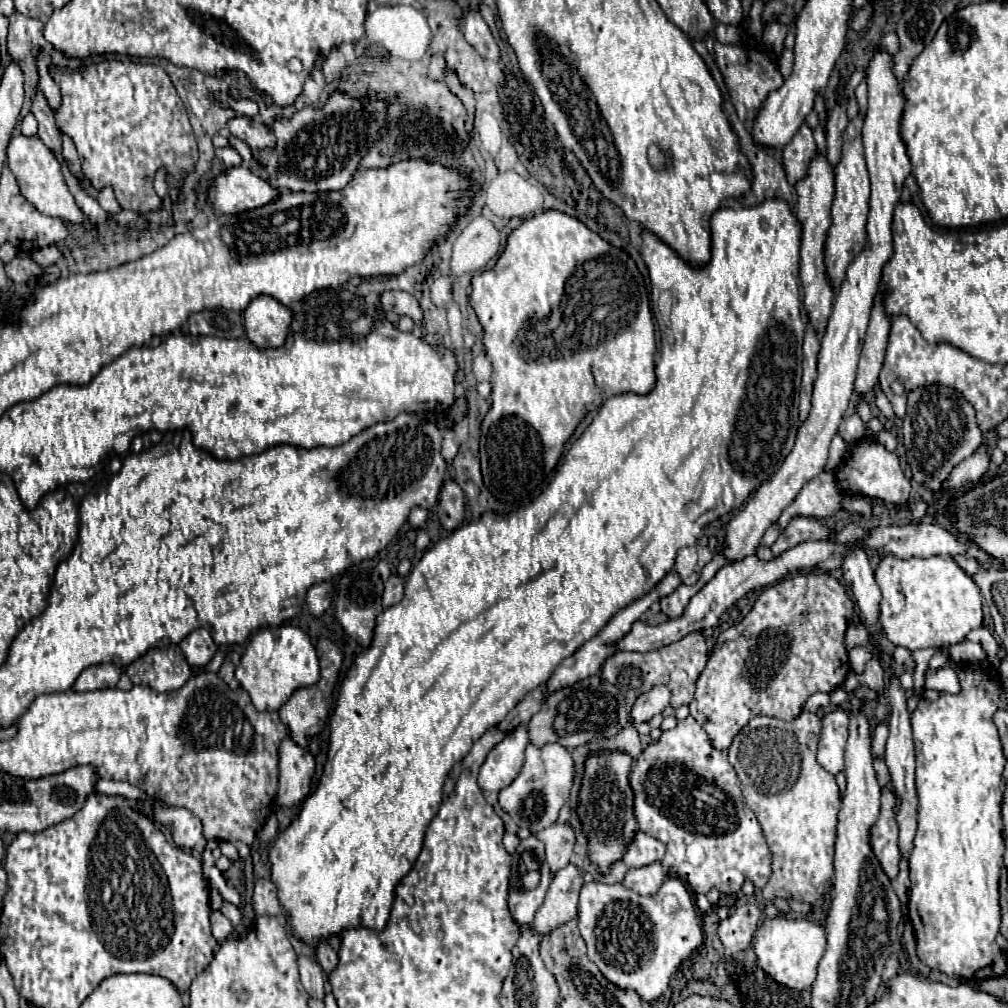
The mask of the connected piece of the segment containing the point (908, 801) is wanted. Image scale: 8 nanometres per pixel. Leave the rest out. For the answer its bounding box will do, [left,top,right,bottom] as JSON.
[885,673,917,859]

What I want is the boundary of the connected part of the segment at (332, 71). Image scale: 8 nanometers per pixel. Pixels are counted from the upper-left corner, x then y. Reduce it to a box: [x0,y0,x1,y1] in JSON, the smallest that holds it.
[323,47,345,81]

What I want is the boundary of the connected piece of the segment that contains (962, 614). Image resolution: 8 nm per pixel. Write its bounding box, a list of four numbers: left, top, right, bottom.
[875,555,983,651]

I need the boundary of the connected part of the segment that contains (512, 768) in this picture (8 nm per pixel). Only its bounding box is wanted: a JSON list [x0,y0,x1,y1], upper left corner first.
[479,725,527,797]

